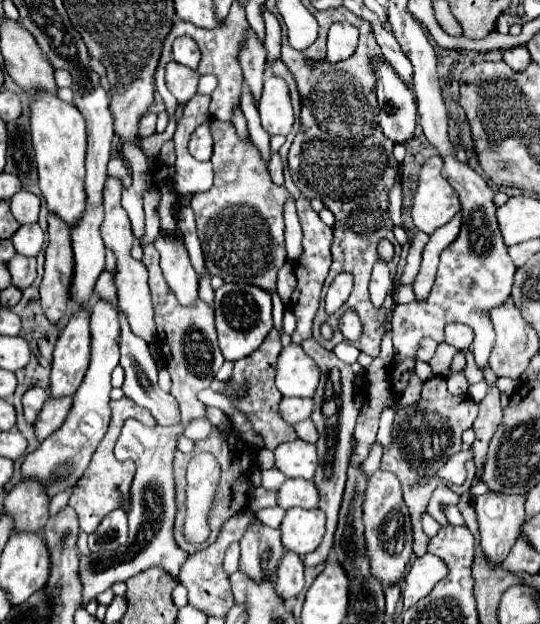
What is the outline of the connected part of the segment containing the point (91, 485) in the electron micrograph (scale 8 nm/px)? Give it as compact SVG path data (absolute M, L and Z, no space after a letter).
M122 397L120 401L110 401L110 407L112 407L112 421L110 421L110 427L108 427L108 433L104 435L104 439L100 441L96 453L92 455L92 463L88 465L88 471L84 473L84 479L80 479L80 483L76 485L76 489L72 491L70 495L70 507L76 509L78 513L78 519L80 519L80 529L84 529L86 533L92 533L96 531L96 527L100 525L100 521L104 519L104 515L108 515L110 511L118 509L120 507L120 501L128 495L130 491L130 483L134 479L134 463L132 461L118 461L112 453L114 449L114 443L120 435L120 429L124 425L126 419L137 419L141 421L144 425L155 427L157 426L156 420L152 419L150 411L136 405L132 399L128 397Z

